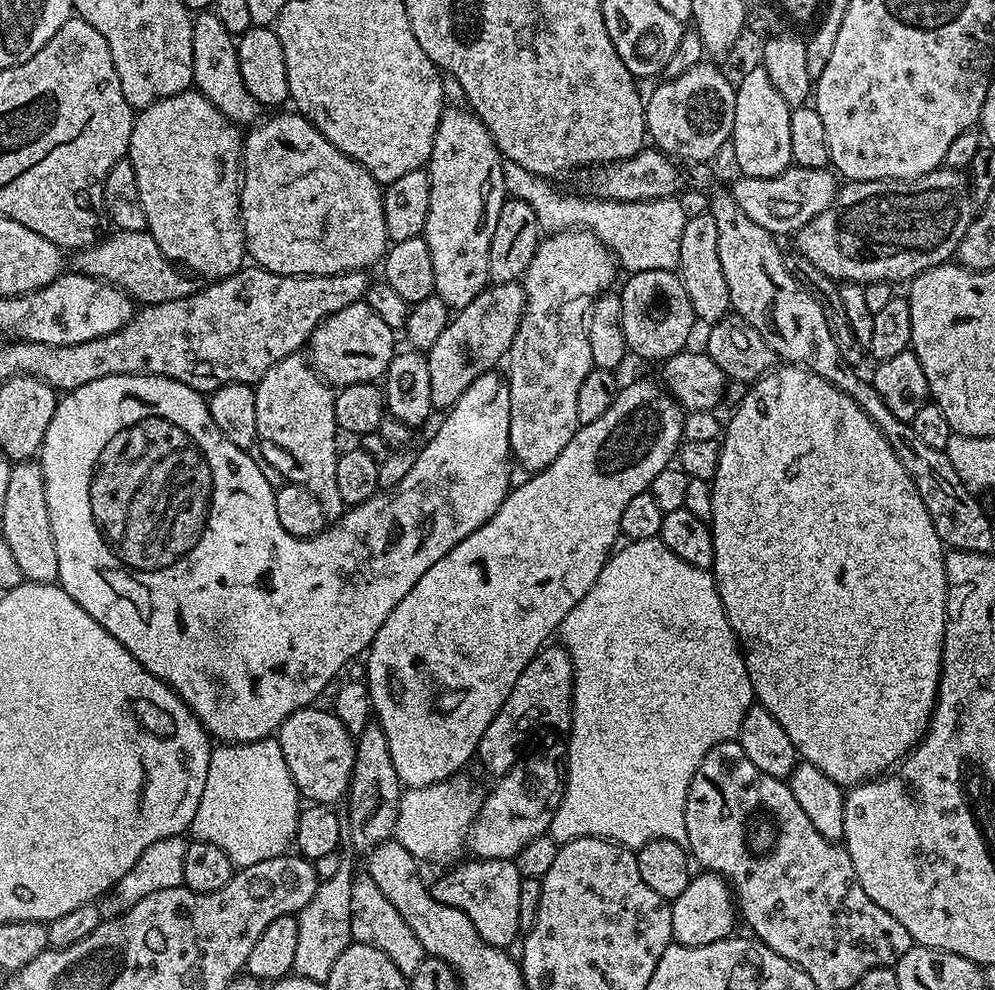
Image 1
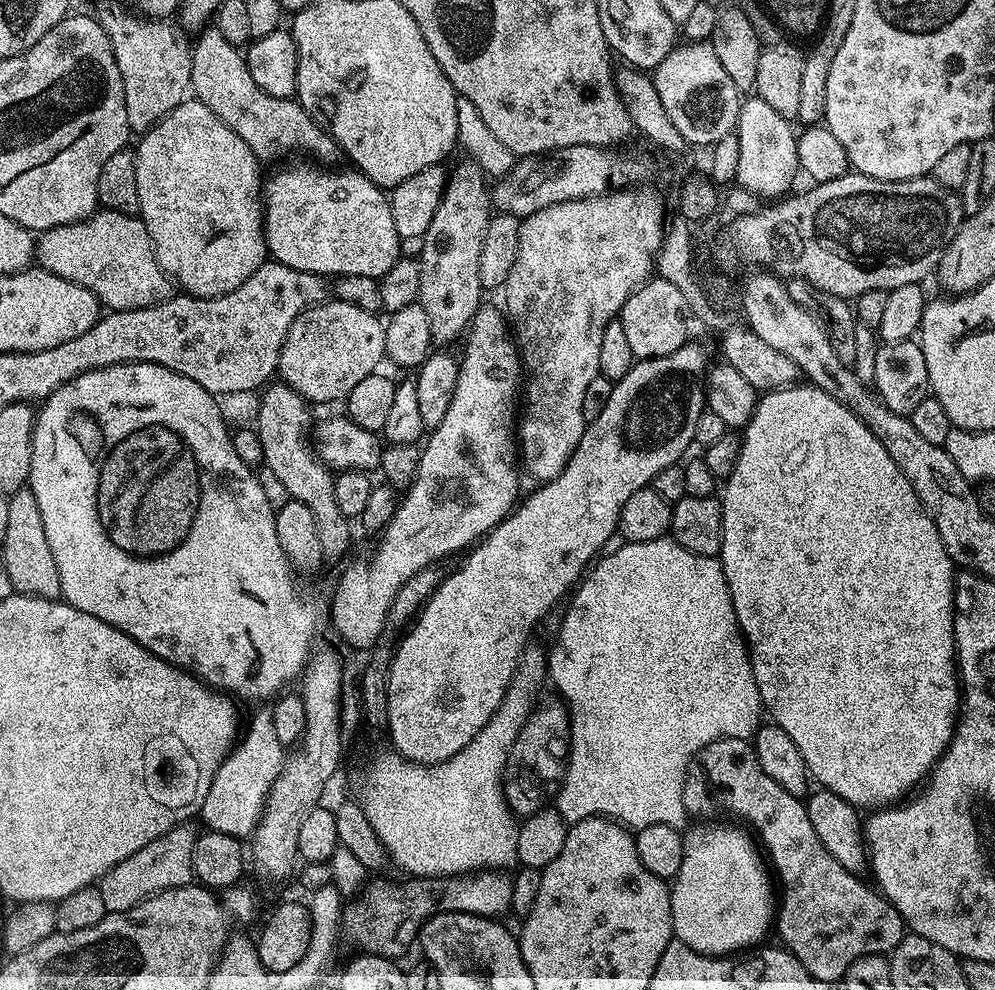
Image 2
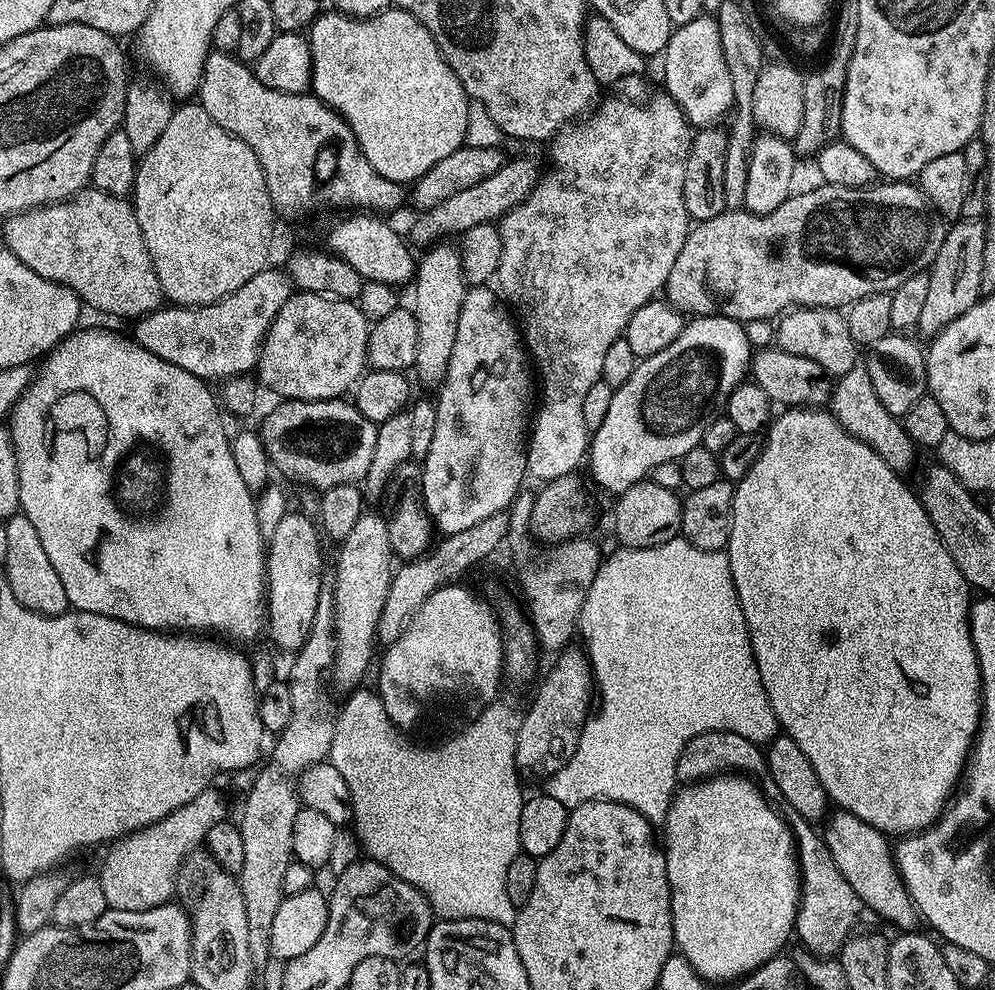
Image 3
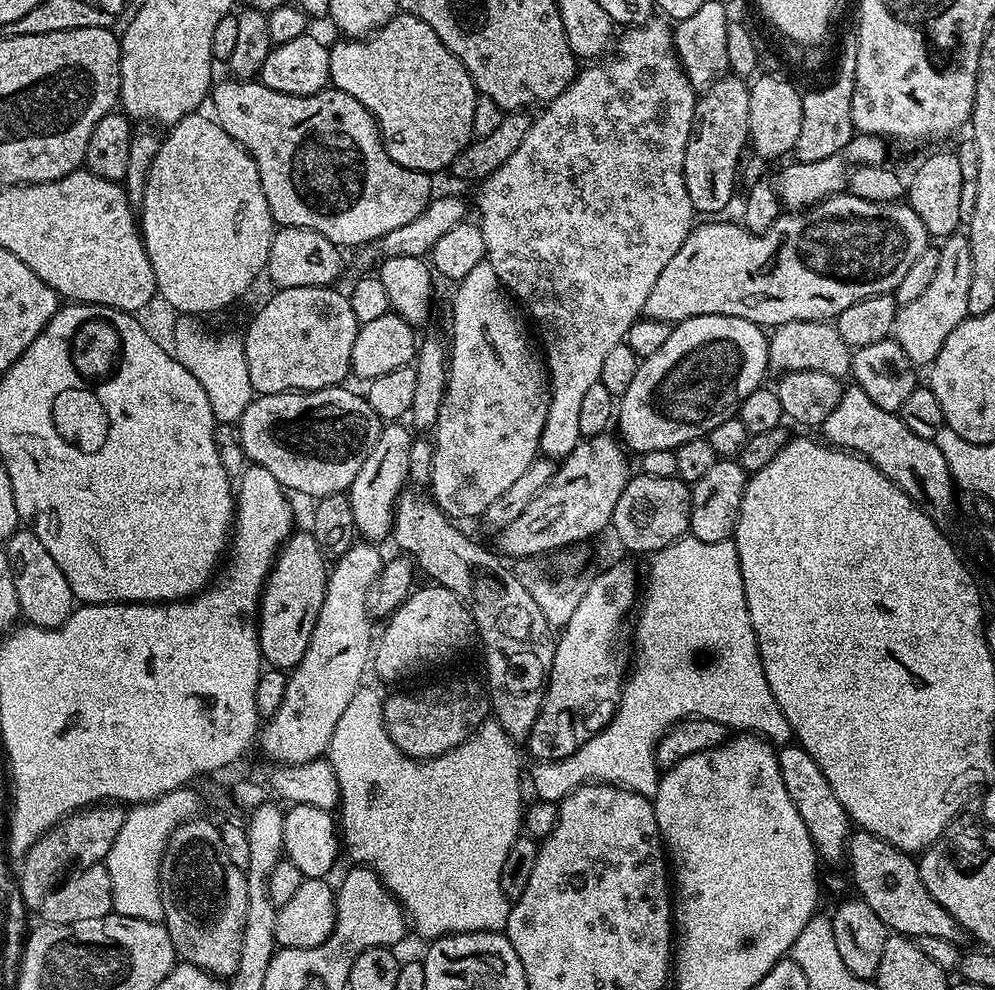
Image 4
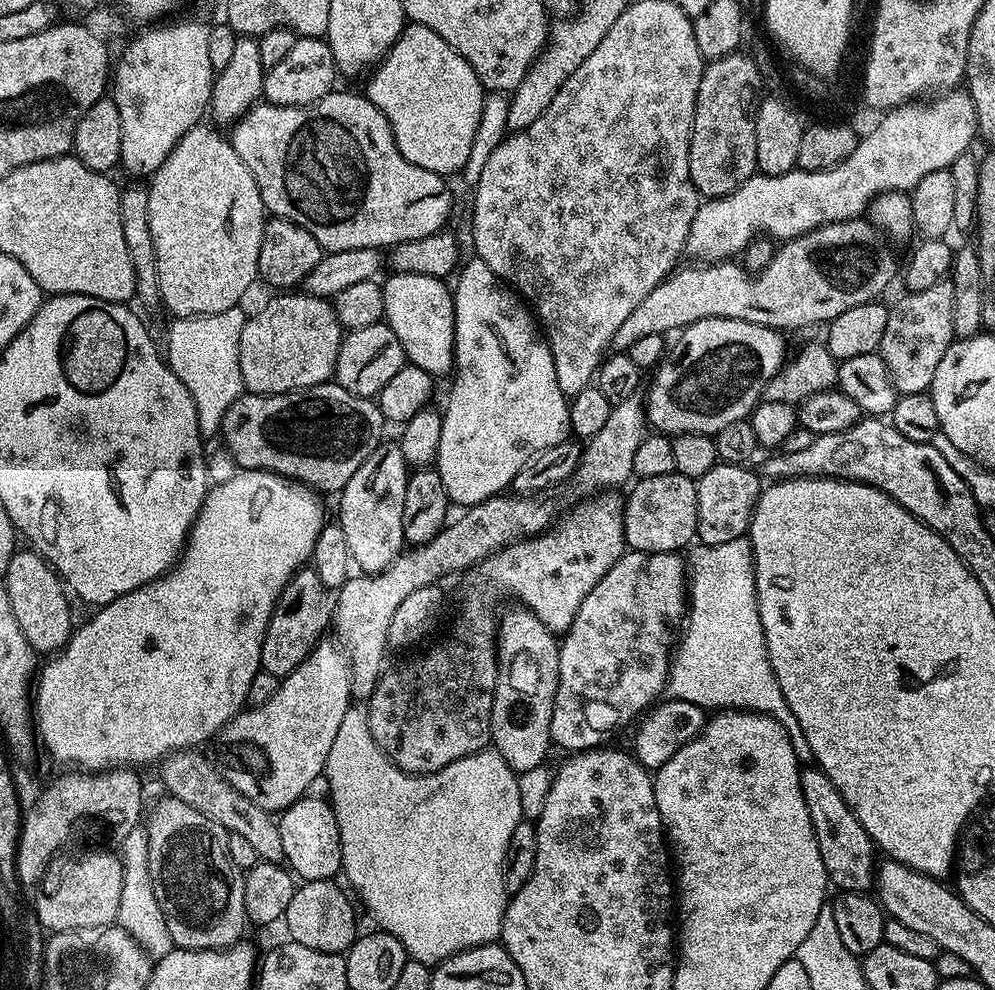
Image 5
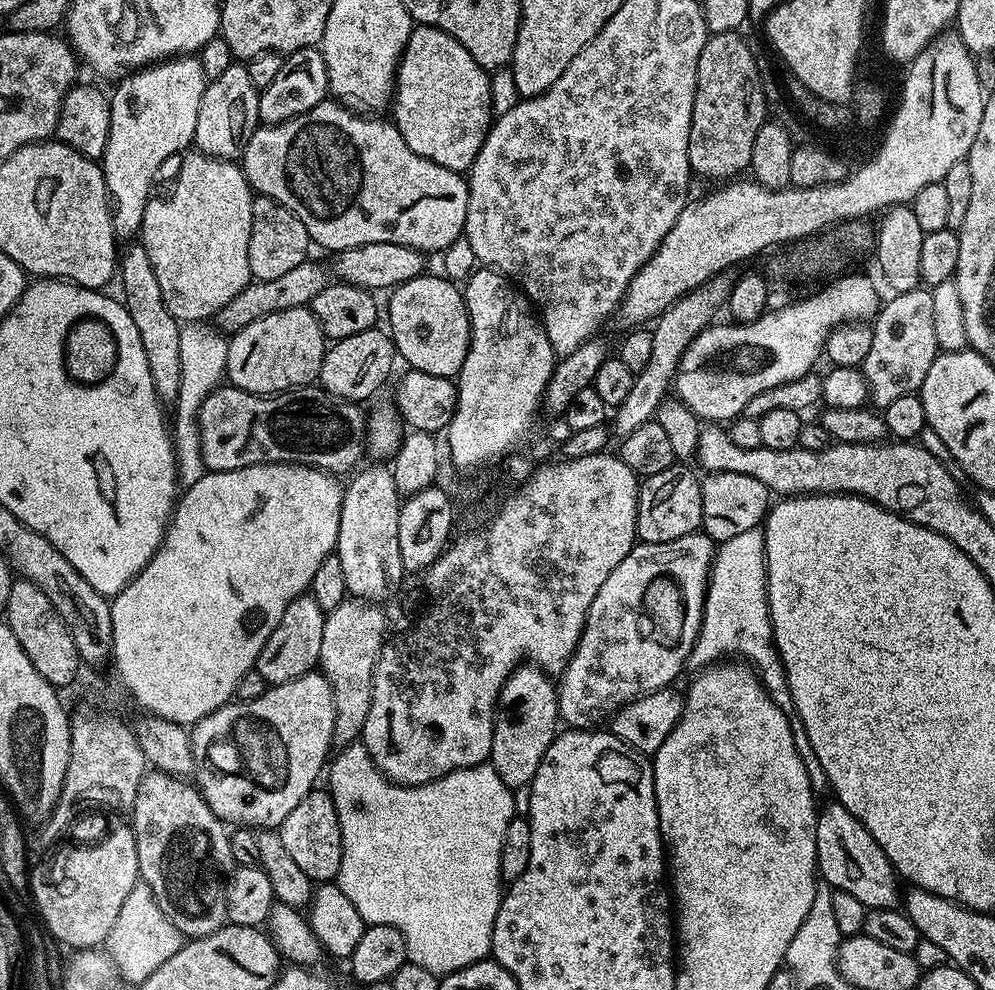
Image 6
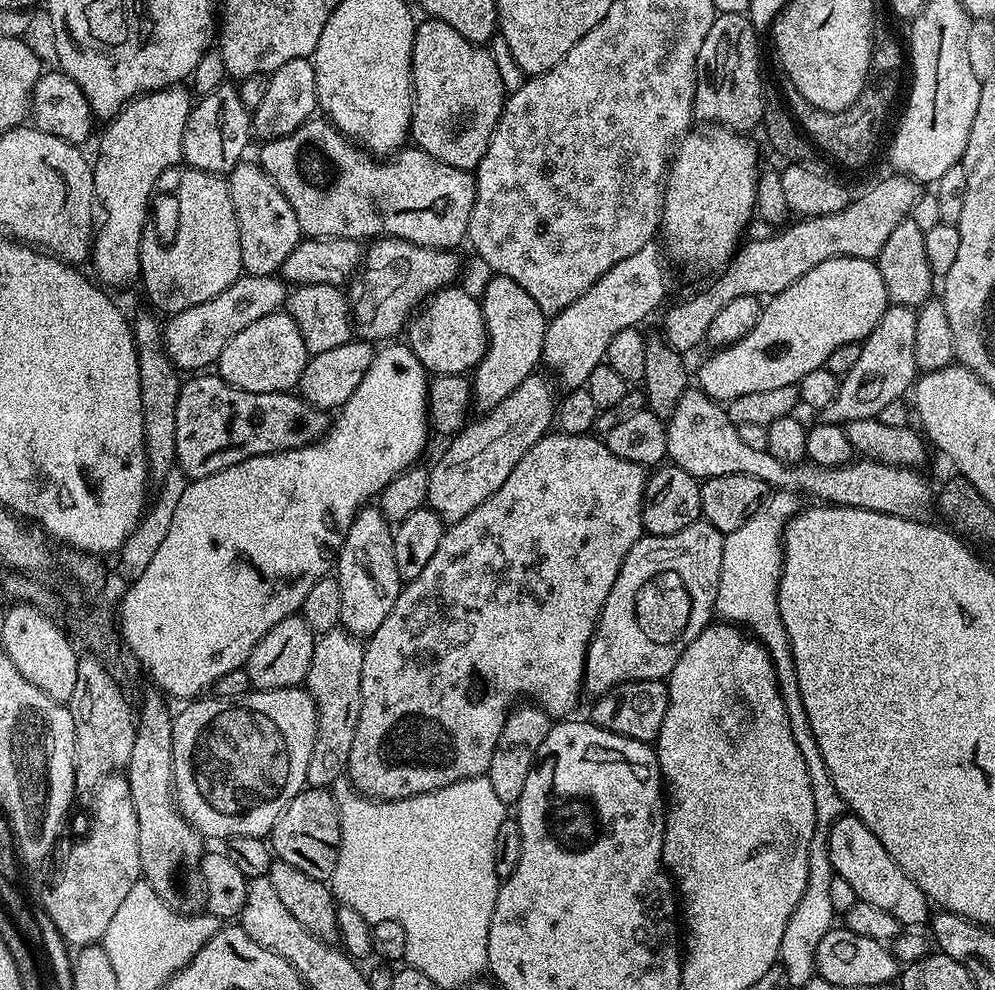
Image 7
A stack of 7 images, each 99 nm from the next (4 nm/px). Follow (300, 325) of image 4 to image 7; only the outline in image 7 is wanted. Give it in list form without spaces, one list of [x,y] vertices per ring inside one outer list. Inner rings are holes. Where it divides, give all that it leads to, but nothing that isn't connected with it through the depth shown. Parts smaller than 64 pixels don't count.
[[[281,310],[258,318],[258,322],[246,326],[242,334],[234,334],[226,342],[226,350],[222,350],[218,361],[218,375],[247,392],[292,392],[299,385],[309,359],[306,342],[302,342],[294,318]]]

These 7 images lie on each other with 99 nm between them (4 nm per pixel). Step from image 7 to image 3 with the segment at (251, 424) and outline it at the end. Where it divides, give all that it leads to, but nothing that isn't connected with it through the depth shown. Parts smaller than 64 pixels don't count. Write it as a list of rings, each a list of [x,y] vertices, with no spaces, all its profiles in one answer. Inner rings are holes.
[[[337,398],[334,400],[284,400],[280,405],[269,414],[264,420],[264,425],[258,428],[258,435],[264,441],[264,449],[268,451],[269,461],[273,465],[276,464],[288,476],[294,476],[298,480],[302,480],[306,484],[313,484],[316,490],[323,490],[330,486],[338,486],[339,484],[355,484],[359,485],[365,479],[370,470],[370,462],[374,458],[374,442],[376,441],[376,429],[378,425],[370,422],[360,411],[357,410],[355,403],[349,402],[347,399]]]

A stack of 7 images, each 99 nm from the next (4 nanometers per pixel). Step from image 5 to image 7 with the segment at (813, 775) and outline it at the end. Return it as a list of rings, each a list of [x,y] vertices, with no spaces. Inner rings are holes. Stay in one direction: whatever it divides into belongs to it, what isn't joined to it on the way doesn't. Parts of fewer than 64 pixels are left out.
[[[845,814],[838,817],[826,831],[833,873],[841,876],[853,888],[857,900],[870,902],[870,906],[878,906],[878,910],[886,910],[886,914],[898,918],[898,922],[908,930],[916,930],[929,923],[928,895],[920,889],[918,882],[904,873],[894,858],[890,858],[890,854],[886,854],[886,846],[882,846],[882,842],[870,834],[866,822],[857,816]]]

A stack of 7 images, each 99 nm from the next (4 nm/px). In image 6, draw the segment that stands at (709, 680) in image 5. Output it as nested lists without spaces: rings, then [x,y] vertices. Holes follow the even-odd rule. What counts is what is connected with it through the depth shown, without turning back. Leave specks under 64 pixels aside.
[[[760,528],[746,530],[717,547],[712,574],[708,577],[708,592],[704,596],[704,617],[696,645],[688,655],[688,664],[694,666],[693,669],[703,670],[727,657],[724,656],[727,652],[737,652],[740,655],[737,657],[747,661],[760,677],[764,689],[790,722],[790,734],[794,734],[794,746],[798,746],[798,754],[802,754],[813,792],[827,793],[828,779],[822,770],[822,762],[818,762],[818,754],[814,754],[814,746],[810,746],[810,738],[806,738],[806,726],[802,726],[802,718],[798,718],[796,713],[786,670],[774,642],[768,609],[768,564],[764,560],[764,534]]]

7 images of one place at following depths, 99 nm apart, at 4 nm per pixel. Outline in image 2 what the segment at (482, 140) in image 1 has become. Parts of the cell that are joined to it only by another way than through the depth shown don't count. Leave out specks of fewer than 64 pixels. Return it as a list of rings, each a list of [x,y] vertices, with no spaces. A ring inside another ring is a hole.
[[[475,162],[467,163],[451,169],[448,185],[440,195],[438,210],[434,210],[434,218],[430,218],[430,226],[419,245],[418,303],[430,318],[430,334],[436,346],[450,346],[448,344],[454,340],[459,341],[467,333],[477,309],[482,306],[478,261],[482,258],[482,242],[486,238],[488,221],[494,215],[494,205],[484,171]]]

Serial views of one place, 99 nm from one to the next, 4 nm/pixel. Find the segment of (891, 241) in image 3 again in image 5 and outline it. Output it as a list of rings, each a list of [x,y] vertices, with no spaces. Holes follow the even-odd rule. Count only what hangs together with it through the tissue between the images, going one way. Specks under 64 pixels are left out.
[[[857,218],[855,220],[838,220],[833,224],[824,224],[817,232],[807,232],[801,236],[796,236],[792,240],[783,241],[775,249],[772,261],[765,266],[760,272],[749,275],[739,263],[736,262],[688,262],[688,265],[677,267],[675,270],[668,273],[658,286],[654,286],[654,290],[650,290],[650,294],[646,294],[646,298],[642,298],[642,302],[638,302],[638,306],[634,306],[634,311],[630,313],[630,318],[626,318],[626,322],[622,322],[622,326],[618,326],[618,330],[614,330],[614,338],[610,345],[611,351],[616,354],[627,353],[630,346],[634,346],[634,342],[638,342],[638,338],[646,338],[646,334],[661,334],[675,333],[677,330],[683,330],[688,325],[705,320],[711,316],[721,316],[722,318],[734,318],[735,320],[745,320],[751,324],[761,324],[767,328],[777,330],[785,330],[784,328],[804,328],[807,324],[820,324],[838,318],[838,314],[842,314],[842,310],[850,310],[850,306],[858,306],[864,304],[868,300],[876,300],[879,297],[879,292],[891,282],[892,279],[897,279],[898,264],[896,268],[896,256],[892,253],[893,245],[890,243],[884,233],[879,232],[872,224],[869,224],[867,219]]]

